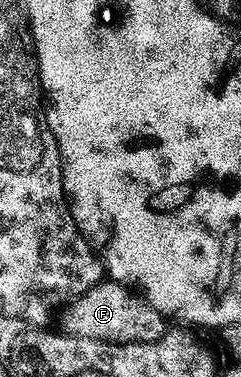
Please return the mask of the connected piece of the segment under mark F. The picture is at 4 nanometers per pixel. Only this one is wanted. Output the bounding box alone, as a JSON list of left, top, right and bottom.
[63,278,167,343]

